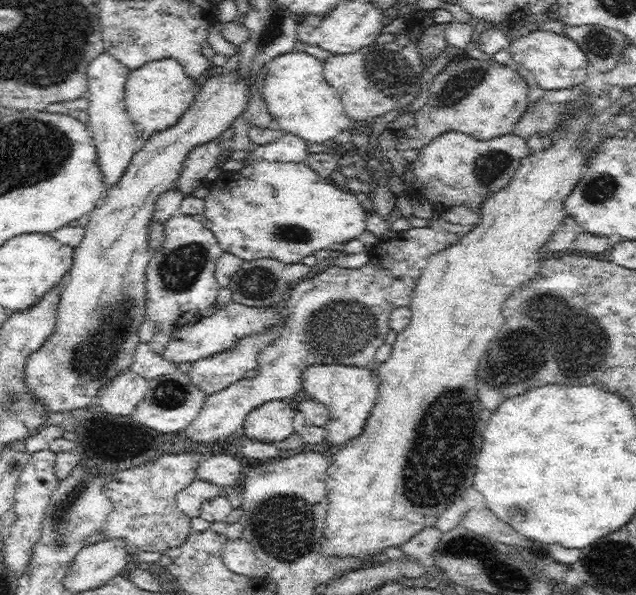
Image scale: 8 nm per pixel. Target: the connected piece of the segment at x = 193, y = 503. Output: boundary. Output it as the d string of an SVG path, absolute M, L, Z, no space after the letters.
M197 477L178 493L175 501L181 512L194 518L200 515L200 507L204 501L215 499L224 493L223 487Z

